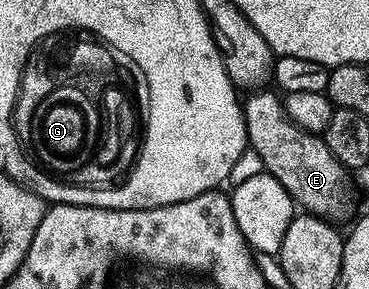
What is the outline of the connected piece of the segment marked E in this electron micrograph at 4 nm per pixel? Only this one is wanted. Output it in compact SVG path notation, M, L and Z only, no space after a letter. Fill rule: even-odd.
M256 90L251 93L249 100L243 101L244 125L246 126L246 134L248 135L248 147L255 150L258 158L262 158L264 163L264 171L269 176L278 178L278 182L282 182L282 186L292 195L293 201L297 205L300 204L305 213L313 216L322 216L332 222L341 222L352 212L352 184L348 181L350 176L349 169L333 158L330 150L323 142L319 135L311 132L303 132L300 127L291 120L284 112L284 106L281 97L272 90Z

